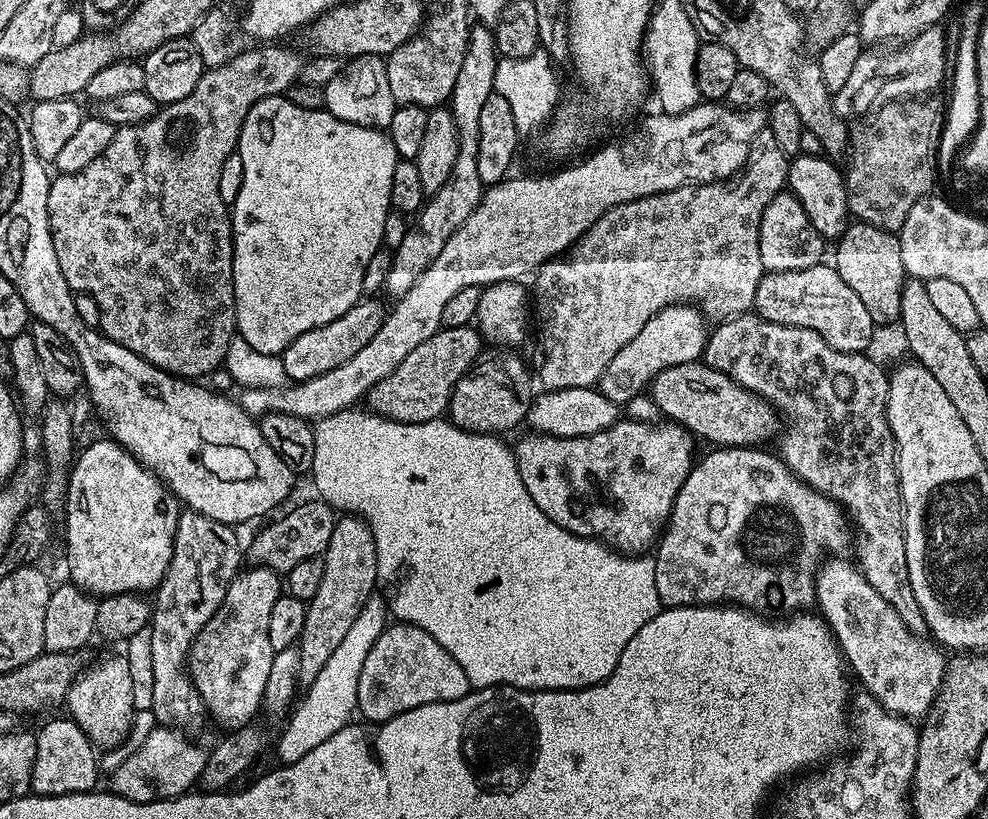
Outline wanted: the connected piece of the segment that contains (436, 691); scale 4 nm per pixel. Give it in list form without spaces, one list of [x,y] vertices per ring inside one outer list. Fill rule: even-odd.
[[[392,622],[384,629],[378,642],[370,646],[370,654],[366,654],[366,662],[362,665],[362,678],[358,678],[356,707],[359,715],[364,715],[365,721],[380,725],[418,706],[426,706],[434,702],[454,702],[469,691],[466,670],[462,670],[462,666],[458,666],[458,662],[454,662],[454,658],[450,658],[450,654],[446,654],[446,650],[442,650],[442,646],[438,646],[438,642],[430,638],[430,634],[426,634],[426,630],[413,624]]]

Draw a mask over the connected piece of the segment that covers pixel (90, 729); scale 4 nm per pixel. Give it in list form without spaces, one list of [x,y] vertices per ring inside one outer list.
[[[104,656],[85,667],[70,686],[67,715],[90,738],[97,749],[116,748],[132,728],[132,707],[136,704],[136,680],[124,656]]]

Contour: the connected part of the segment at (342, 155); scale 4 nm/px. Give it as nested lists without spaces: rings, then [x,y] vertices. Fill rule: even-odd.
[[[284,94],[264,96],[252,107],[250,114],[246,114],[246,122],[242,122],[240,131],[238,151],[242,158],[242,190],[238,190],[238,198],[230,206],[236,331],[239,339],[250,342],[254,350],[280,356],[286,346],[298,338],[298,334],[306,334],[306,330],[314,330],[318,326],[326,326],[326,322],[334,322],[334,318],[342,318],[342,314],[346,314],[350,306],[359,304],[365,295],[362,278],[366,278],[366,265],[370,263],[370,258],[381,251],[384,243],[386,218],[392,208],[390,182],[394,178],[394,166],[398,157],[387,131],[343,121],[324,108],[302,110],[302,106],[294,106],[294,102],[290,102]]]

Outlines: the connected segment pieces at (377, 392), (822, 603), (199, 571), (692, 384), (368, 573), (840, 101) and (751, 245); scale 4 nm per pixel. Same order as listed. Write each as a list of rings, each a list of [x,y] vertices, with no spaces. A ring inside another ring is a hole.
[[[473,325],[441,327],[430,339],[422,342],[417,349],[410,350],[409,357],[398,366],[397,370],[394,370],[393,374],[388,375],[382,382],[376,383],[371,388],[366,397],[367,405],[370,404],[368,405],[369,409],[384,419],[400,421],[403,424],[417,424],[439,419],[449,409],[451,394],[458,380],[462,379],[481,357],[482,346],[484,347],[483,337]]]
[[[844,558],[825,559],[814,579],[819,615],[836,637],[847,667],[856,671],[861,685],[888,712],[905,718],[927,717],[944,682],[945,653],[931,639],[910,630],[851,559],[840,559]]]
[[[191,510],[181,511],[178,518],[174,554],[160,587],[155,589],[152,622],[146,632],[148,668],[152,671],[152,716],[157,725],[189,730],[206,720],[204,703],[188,673],[188,655],[202,626],[214,618],[230,582],[241,571],[242,544],[240,548],[236,532],[233,525],[214,522],[214,518]]]
[[[700,360],[694,362],[682,362],[682,366],[670,366],[662,370],[652,379],[650,393],[652,400],[656,403],[656,408],[661,412],[661,417],[667,418],[673,424],[679,424],[681,428],[687,430],[693,437],[701,436],[704,440],[709,440],[709,445],[722,448],[750,448],[753,446],[767,445],[767,440],[777,435],[778,413],[768,401],[754,394],[748,388],[743,388],[734,378],[730,378],[722,370],[712,368]]]
[[[344,514],[337,519],[334,534],[330,534],[330,546],[326,546],[323,557],[322,583],[318,585],[314,598],[307,601],[306,626],[302,626],[298,641],[298,670],[300,684],[304,686],[318,678],[318,670],[326,666],[343,636],[350,631],[354,618],[358,618],[362,606],[366,606],[378,588],[378,554],[374,550],[374,534],[360,517]]]
[[[933,26],[922,30],[917,36],[911,37],[907,42],[901,43],[893,52],[887,52],[887,47],[872,46],[867,50],[861,51],[858,62],[854,65],[853,72],[846,82],[846,86],[842,86],[842,90],[838,90],[832,97],[832,105],[839,116],[851,118],[851,116],[864,116],[875,113],[886,104],[893,102],[904,102],[909,98],[924,98],[932,92],[940,83],[945,83],[946,73],[950,68],[950,44],[944,41],[943,27]]]
[[[767,130],[758,133],[752,139],[748,160],[744,163],[742,171],[735,182],[717,182],[715,184],[687,184],[678,190],[670,190],[662,194],[654,194],[646,198],[638,198],[634,202],[626,202],[606,210],[590,230],[586,230],[583,236],[572,245],[570,251],[563,258],[548,261],[540,265],[535,273],[536,292],[534,288],[534,316],[540,319],[540,344],[544,347],[544,361],[540,364],[540,380],[547,390],[566,390],[567,388],[595,388],[599,385],[606,366],[610,366],[610,358],[622,350],[635,338],[638,330],[650,322],[654,314],[671,304],[691,304],[698,306],[705,317],[712,322],[731,320],[733,316],[742,316],[746,312],[753,311],[756,295],[758,294],[758,282],[764,277],[762,266],[762,254],[758,250],[760,241],[760,223],[766,206],[770,206],[772,199],[780,192],[785,191],[788,182],[788,166],[790,157],[778,146],[774,134]]]

